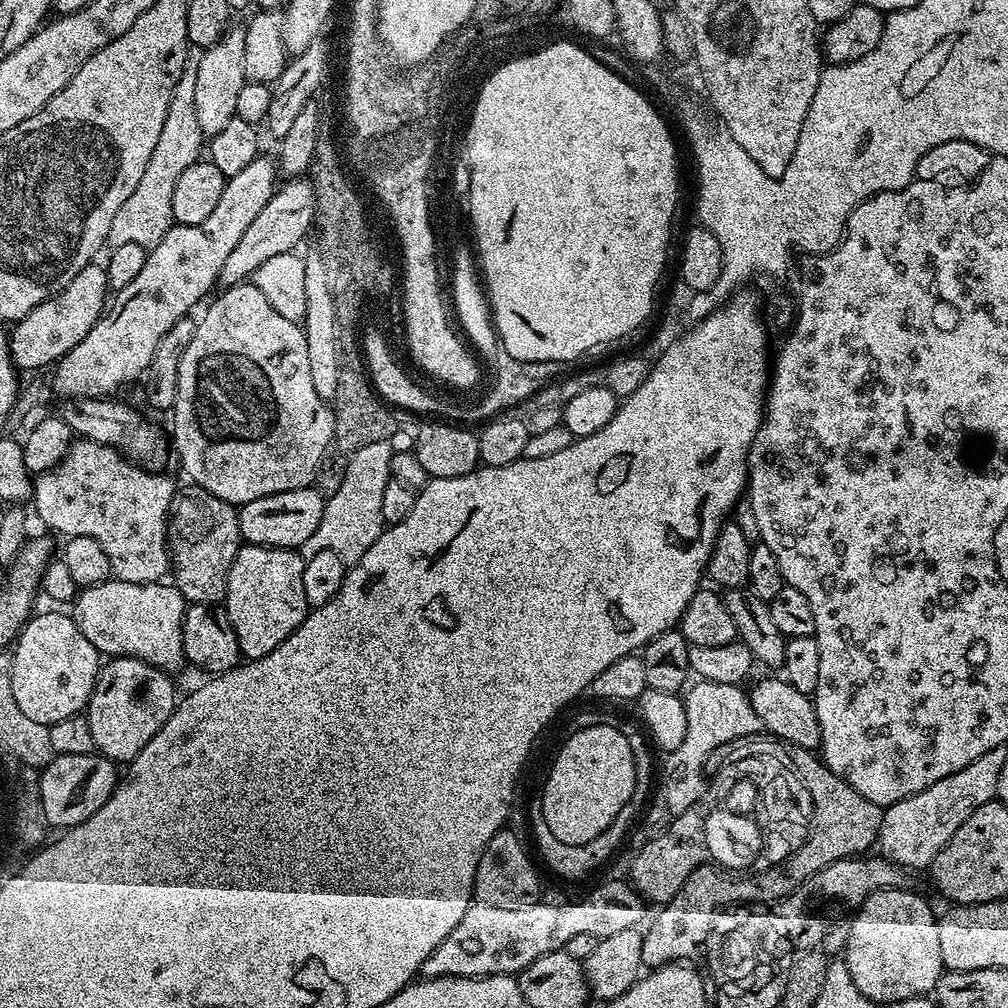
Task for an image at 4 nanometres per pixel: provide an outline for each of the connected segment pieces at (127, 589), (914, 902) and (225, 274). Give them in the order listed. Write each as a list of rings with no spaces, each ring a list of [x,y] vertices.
[[[109,578],[77,595],[74,619],[78,630],[82,630],[105,657],[136,656],[155,668],[176,674],[186,664],[182,646],[185,607],[183,594],[171,583],[139,584]]]
[[[891,888],[890,890],[882,890],[870,894],[864,900],[863,904],[855,909],[856,917],[850,920],[848,924],[848,941],[842,953],[844,965],[848,967],[850,978],[854,978],[854,986],[858,986],[860,993],[866,998],[870,998],[874,1002],[878,1002],[881,1006],[886,1006],[890,1002],[902,1002],[909,1000],[915,996],[927,997],[929,993],[935,989],[936,983],[940,981],[942,973],[945,971],[944,963],[942,962],[942,949],[938,947],[938,916],[937,913],[932,913],[932,908],[916,893],[916,890],[907,888]]]
[[[292,178],[281,183],[273,192],[270,202],[258,210],[258,218],[246,226],[238,246],[226,257],[226,262],[220,271],[219,283],[224,288],[232,288],[236,284],[245,283],[266,262],[277,254],[296,252],[299,244],[303,242],[304,235],[314,228],[316,218],[316,191],[312,189],[311,179]]]

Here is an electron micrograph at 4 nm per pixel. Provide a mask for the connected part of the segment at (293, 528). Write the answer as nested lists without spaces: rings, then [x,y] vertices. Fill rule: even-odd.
[[[319,487],[286,490],[282,494],[270,494],[266,498],[254,498],[254,502],[246,502],[238,508],[238,526],[240,538],[244,544],[264,544],[267,548],[303,549],[306,538],[318,530],[318,522],[322,522],[322,514],[326,503],[325,493],[319,492]]]

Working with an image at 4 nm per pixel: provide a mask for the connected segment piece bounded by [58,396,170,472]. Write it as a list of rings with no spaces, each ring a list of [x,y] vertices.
[[[77,396],[64,398],[59,401],[58,414],[66,426],[82,440],[98,442],[102,446],[110,446],[116,452],[147,468],[149,472],[160,472],[168,464],[170,456],[170,440],[156,424],[151,424],[142,413],[128,404],[122,404],[118,398],[101,398],[99,396]]]

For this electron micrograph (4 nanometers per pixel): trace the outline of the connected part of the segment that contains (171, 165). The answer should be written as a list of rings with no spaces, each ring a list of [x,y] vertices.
[[[189,47],[184,77],[172,94],[170,110],[166,110],[166,122],[162,122],[162,135],[154,146],[154,154],[150,154],[150,162],[146,162],[146,174],[142,174],[142,182],[138,182],[134,194],[130,194],[130,198],[122,202],[118,214],[114,214],[108,235],[108,244],[112,248],[134,242],[134,246],[151,250],[172,229],[174,186],[182,170],[186,170],[186,166],[194,166],[206,148],[206,137],[202,126],[198,126],[198,114],[194,111],[194,76],[198,74],[200,53],[201,49]]]

